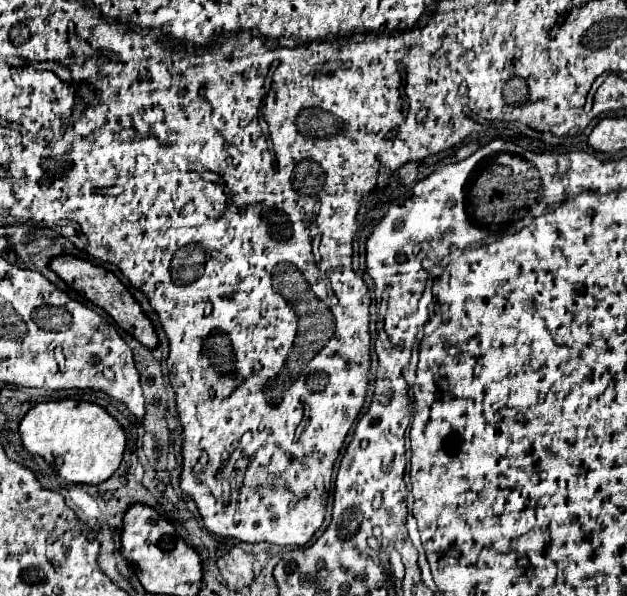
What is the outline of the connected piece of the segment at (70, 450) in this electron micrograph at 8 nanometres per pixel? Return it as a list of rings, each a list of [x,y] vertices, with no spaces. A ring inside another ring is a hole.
[[[76,399],[48,401],[34,405],[18,427],[22,447],[40,455],[56,475],[68,483],[98,485],[106,481],[120,465],[126,449],[126,437],[116,419],[112,419],[100,405]]]

